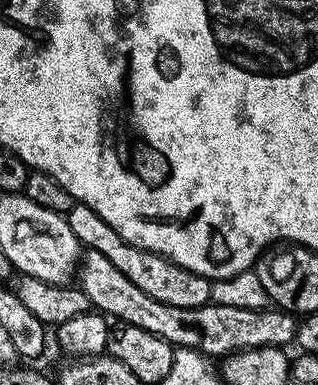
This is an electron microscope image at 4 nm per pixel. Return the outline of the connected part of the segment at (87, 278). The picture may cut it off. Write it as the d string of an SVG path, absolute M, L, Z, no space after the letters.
M86 249L83 252L78 263L76 284L84 291L84 295L88 295L91 306L107 318L115 322L132 323L132 327L141 327L143 331L148 331L151 335L156 335L179 349L194 349L200 355L206 356L207 353L210 357L218 357L217 359L225 358L231 353L238 353L242 349L259 349L260 347L281 349L289 346L289 341L291 344L298 332L298 321L295 314L277 307L249 309L248 307L232 307L213 303L200 307L172 307L172 303L160 303L160 299L152 299L148 291L140 291L140 287L136 287L136 283L132 283L132 279L128 279L124 271L116 271L112 262L95 249Z

